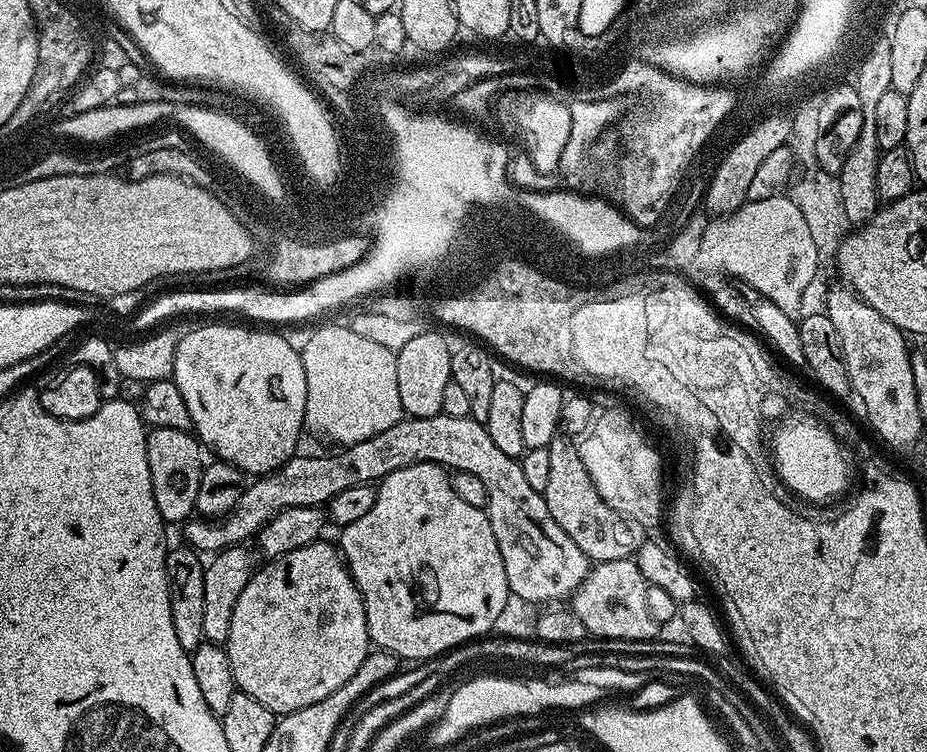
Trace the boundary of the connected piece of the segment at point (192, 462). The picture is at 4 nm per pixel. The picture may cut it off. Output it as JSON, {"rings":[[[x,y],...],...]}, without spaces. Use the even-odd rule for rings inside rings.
{"rings":[[[154,428],[148,433],[146,458],[150,462],[150,482],[154,486],[154,502],[158,506],[158,514],[169,525],[183,525],[196,512],[198,482],[202,482],[202,470],[206,463],[205,457],[200,457],[200,452],[202,453],[202,445],[192,432],[173,428]]]}

